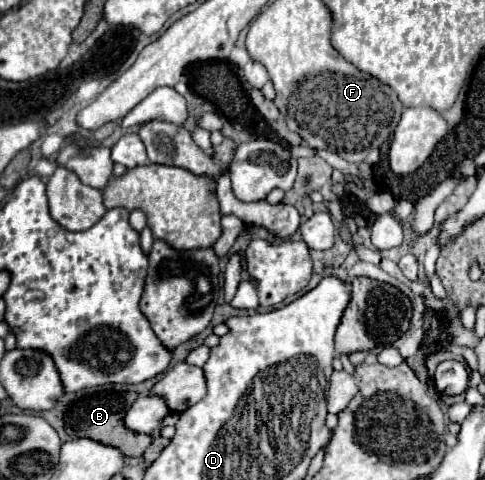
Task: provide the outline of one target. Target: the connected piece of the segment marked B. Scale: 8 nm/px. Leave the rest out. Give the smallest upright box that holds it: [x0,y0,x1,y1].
[65,392,151,456]

